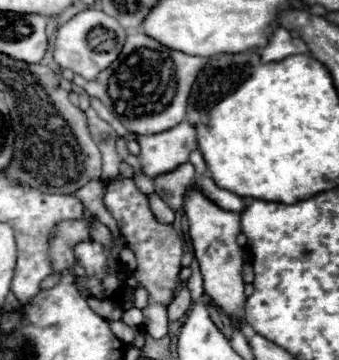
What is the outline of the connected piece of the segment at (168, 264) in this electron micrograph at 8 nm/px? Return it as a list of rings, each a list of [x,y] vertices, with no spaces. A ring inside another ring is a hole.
[[[116,177],[108,183],[106,195],[104,195],[104,207],[110,211],[110,215],[116,219],[120,231],[124,233],[128,247],[136,255],[136,279],[146,287],[150,293],[148,307],[142,311],[144,313],[144,331],[152,335],[154,339],[160,339],[168,333],[168,315],[166,307],[174,297],[174,291],[178,289],[178,273],[180,273],[180,257],[184,253],[182,249],[182,239],[174,231],[172,225],[158,223],[154,215],[150,215],[150,207],[146,203],[146,195],[134,185],[132,179],[128,177]]]

